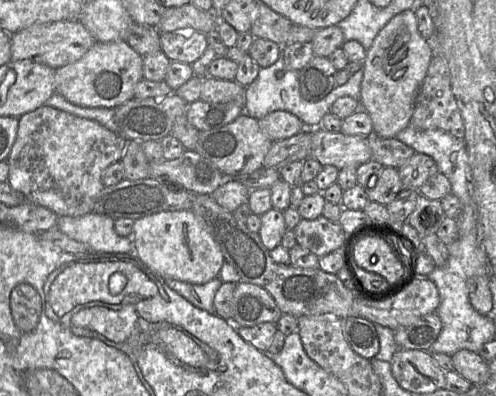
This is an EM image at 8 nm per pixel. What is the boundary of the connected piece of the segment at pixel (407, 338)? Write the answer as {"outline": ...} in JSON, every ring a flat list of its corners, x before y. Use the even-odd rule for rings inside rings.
{"outline":[[436,312,430,313,418,322,394,331,399,349,428,351,437,340,442,322]]}

